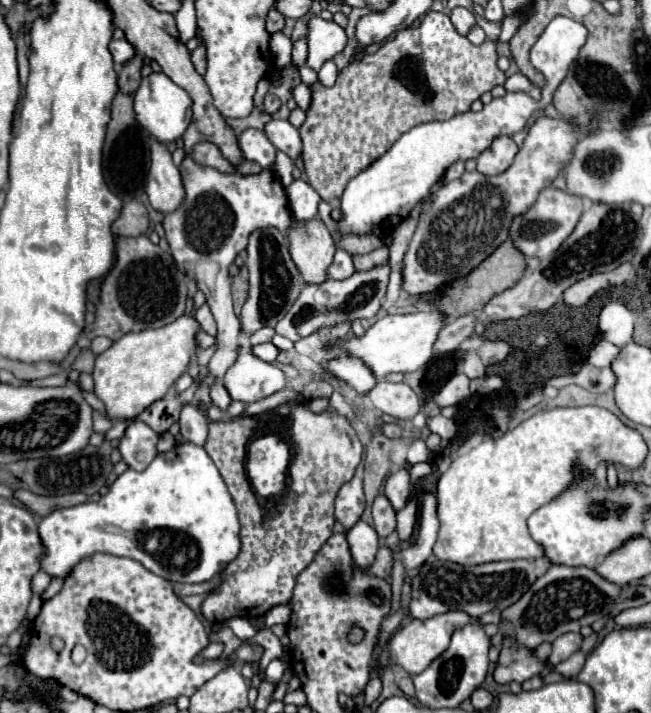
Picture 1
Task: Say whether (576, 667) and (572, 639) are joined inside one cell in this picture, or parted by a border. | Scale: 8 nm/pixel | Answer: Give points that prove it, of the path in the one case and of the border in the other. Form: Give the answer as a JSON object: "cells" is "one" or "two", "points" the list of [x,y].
{"cells":"two","points":[[554,668],[558,663],[562,663],[570,655],[580,650]]}

